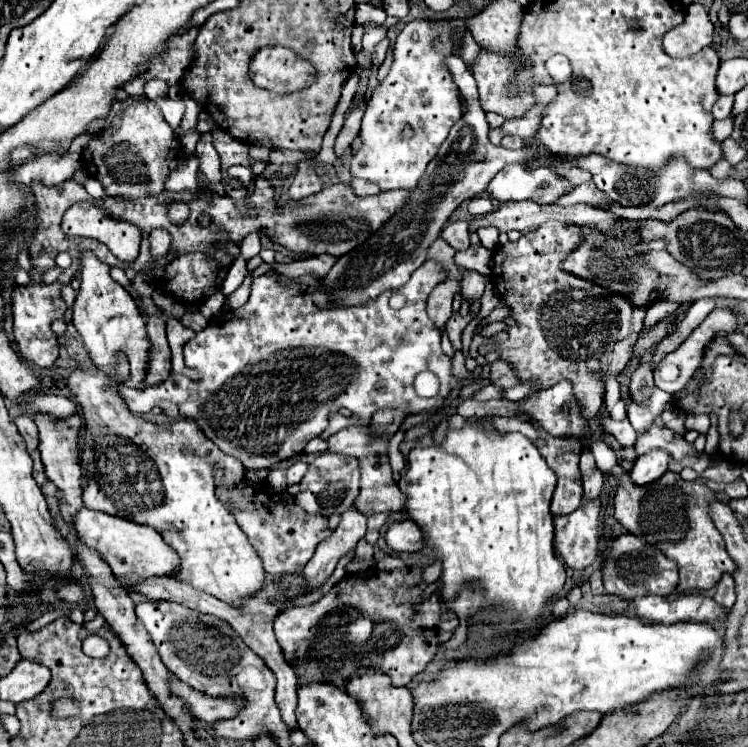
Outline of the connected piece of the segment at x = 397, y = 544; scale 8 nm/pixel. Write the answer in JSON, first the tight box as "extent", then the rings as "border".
{"extent":[386,520,426,554],"border":[[[402,520],[402,522],[392,524],[390,530],[386,532],[386,542],[392,550],[410,552],[410,554],[420,552],[426,544],[422,530],[412,520]]]}

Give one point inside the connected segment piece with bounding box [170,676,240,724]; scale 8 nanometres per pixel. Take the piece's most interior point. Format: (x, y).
(206, 708)

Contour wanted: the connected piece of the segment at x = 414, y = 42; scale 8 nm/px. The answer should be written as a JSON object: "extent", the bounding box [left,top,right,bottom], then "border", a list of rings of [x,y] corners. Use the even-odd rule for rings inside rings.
{"extent":[350,20,460,190],"border":[[[414,20],[404,26],[404,30],[398,34],[396,44],[394,44],[394,62],[392,68],[386,76],[386,80],[376,86],[368,100],[368,108],[362,120],[362,130],[360,130],[360,140],[362,148],[352,156],[350,164],[350,174],[356,178],[370,180],[380,186],[380,190],[412,190],[416,188],[418,180],[422,178],[428,162],[436,156],[440,144],[446,140],[450,128],[460,120],[460,100],[458,100],[458,88],[452,82],[450,72],[446,70],[444,58],[450,54],[456,54],[458,46],[458,36],[452,36],[452,22],[424,22],[424,20]],[[410,126],[412,136],[410,138],[400,138],[402,128]]]}

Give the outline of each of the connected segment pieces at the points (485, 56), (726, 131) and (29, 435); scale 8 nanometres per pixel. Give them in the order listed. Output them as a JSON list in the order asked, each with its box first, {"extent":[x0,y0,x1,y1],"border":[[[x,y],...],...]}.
[{"extent":[466,48,534,120],"border":[[[480,48],[476,60],[466,66],[478,82],[480,106],[484,112],[496,112],[506,120],[510,120],[510,116],[522,116],[522,112],[528,112],[534,106],[534,96],[530,96],[530,92],[510,92],[510,80],[514,80],[514,68],[510,68],[510,60],[506,60],[506,56],[498,56],[494,52],[486,52],[484,48]]]},{"extent":[712,118,732,142],"border":[[[732,118],[714,120],[714,124],[712,124],[712,136],[714,136],[714,140],[724,142],[730,134],[732,134]]]},{"extent":[16,416,38,452],"border":[[[20,416],[20,418],[16,418],[16,426],[18,426],[20,434],[24,436],[28,450],[30,450],[30,452],[36,450],[36,448],[38,448],[38,428],[36,428],[36,424],[34,424],[30,418]]]}]

